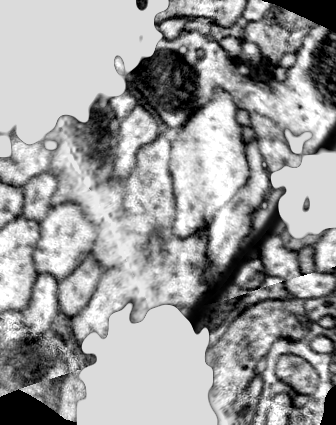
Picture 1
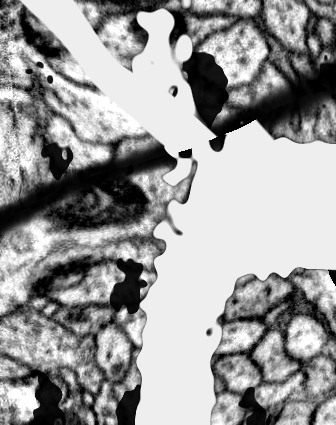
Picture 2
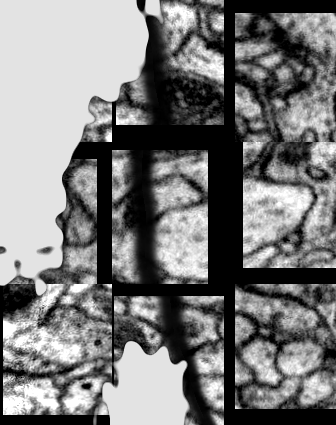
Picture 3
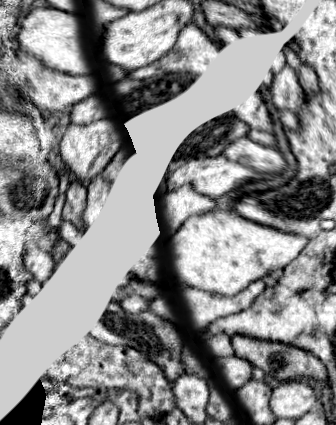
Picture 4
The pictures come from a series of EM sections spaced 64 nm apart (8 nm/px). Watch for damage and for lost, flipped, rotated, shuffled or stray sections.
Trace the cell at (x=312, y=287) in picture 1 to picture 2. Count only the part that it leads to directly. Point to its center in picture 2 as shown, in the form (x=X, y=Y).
(x=113, y=352)

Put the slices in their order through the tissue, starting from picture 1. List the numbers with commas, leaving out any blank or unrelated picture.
1, 4, 3, 2

